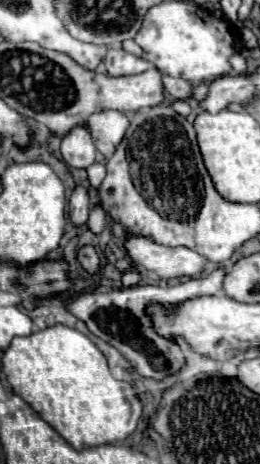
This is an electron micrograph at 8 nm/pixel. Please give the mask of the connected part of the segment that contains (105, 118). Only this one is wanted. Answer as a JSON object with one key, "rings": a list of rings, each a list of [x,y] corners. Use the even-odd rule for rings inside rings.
{"rings":[[[102,111],[102,113],[94,113],[88,119],[92,137],[94,137],[94,145],[96,149],[110,159],[118,147],[118,143],[122,141],[130,121],[124,113],[120,111]]]}

